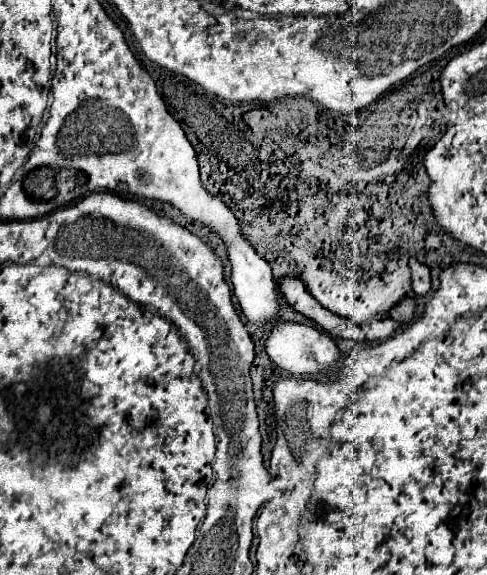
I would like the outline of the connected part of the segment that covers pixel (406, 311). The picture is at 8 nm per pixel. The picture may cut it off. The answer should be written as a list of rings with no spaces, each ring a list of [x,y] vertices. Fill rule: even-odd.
[[[403,298],[397,306],[393,306],[393,310],[389,310],[389,316],[397,322],[411,322],[415,318],[415,300]]]

